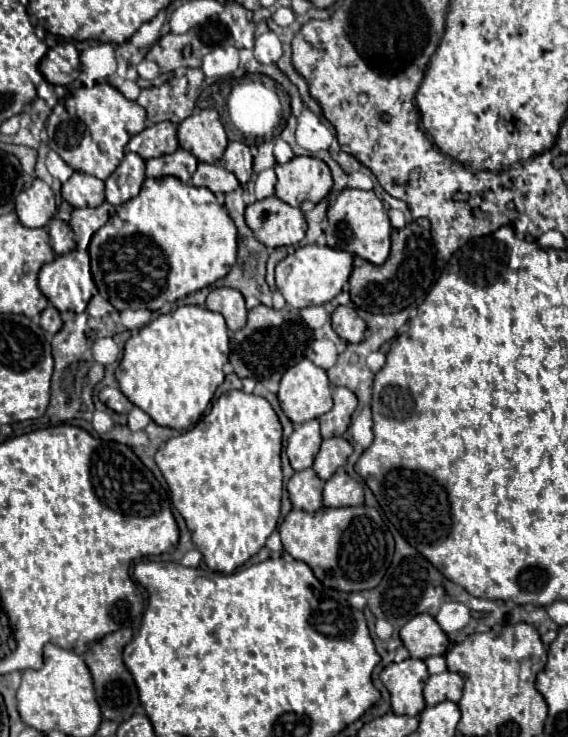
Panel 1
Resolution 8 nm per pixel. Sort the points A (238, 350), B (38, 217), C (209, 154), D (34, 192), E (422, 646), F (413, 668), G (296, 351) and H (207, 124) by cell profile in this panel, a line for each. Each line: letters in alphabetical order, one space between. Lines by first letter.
A G
B D
C H
E
F

